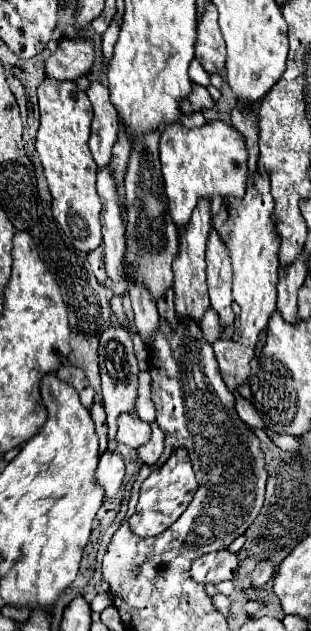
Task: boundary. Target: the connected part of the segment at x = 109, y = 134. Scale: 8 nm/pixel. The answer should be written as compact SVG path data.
M92 81L88 87L88 99L94 107L94 119L92 119L92 133L90 133L90 151L94 155L94 161L98 167L110 159L112 145L118 139L118 115L114 115L114 107L110 107L106 85L100 81Z

